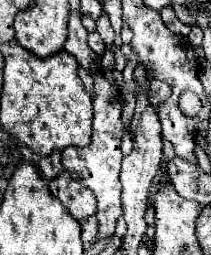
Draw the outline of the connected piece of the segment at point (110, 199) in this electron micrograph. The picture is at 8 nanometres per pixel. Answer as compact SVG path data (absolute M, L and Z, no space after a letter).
M102 71L92 73L94 79L94 133L92 133L92 143L86 147L66 147L62 151L62 167L80 183L84 183L88 189L94 191L98 199L98 211L96 217L100 221L100 233L98 239L112 237L114 235L114 225L118 217L122 217L122 185L120 185L120 163L122 163L122 153L120 153L120 141L124 133L124 125L120 121L120 91L114 87Z

